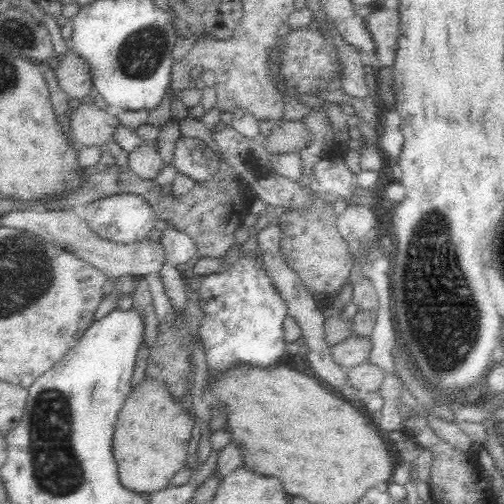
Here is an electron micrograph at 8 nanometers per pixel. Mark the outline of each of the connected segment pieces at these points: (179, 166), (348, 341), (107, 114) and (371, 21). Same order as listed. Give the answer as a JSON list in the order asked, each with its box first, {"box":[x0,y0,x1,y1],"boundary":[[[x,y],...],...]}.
[{"box":[172,137,219,184],"boundary":[[[179,137],[172,164],[178,173],[185,174],[195,184],[210,180],[218,170],[219,157],[200,138]]]},{"box":[330,335,371,370],"boundary":[[[350,335],[342,342],[330,347],[334,362],[338,362],[345,370],[367,362],[370,354],[371,337]]]},{"box":[70,103,120,147],"boundary":[[[80,103],[71,110],[70,137],[80,147],[102,146],[120,124],[114,110],[90,103]]]},{"box":[365,6,400,67],"boundary":[[[376,6],[365,22],[376,45],[377,65],[392,67],[395,62],[398,38],[400,38],[399,11]]]}]

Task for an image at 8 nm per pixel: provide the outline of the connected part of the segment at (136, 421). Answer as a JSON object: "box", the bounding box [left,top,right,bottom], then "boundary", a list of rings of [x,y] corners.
{"box":[112,378,195,494],"boundary":[[[144,378],[143,382],[130,392],[124,400],[126,404],[120,409],[112,439],[112,450],[120,484],[138,494],[152,494],[166,488],[172,476],[185,466],[188,457],[191,432],[195,422],[182,407],[182,398],[174,398],[164,385],[162,379]]]}

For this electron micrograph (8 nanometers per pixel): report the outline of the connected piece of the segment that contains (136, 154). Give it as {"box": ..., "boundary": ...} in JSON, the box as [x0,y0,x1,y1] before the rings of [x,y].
{"box":[127,140,164,180],"boundary":[[[146,140],[128,154],[127,167],[142,180],[152,180],[162,170],[164,162],[157,151],[156,143]]]}

